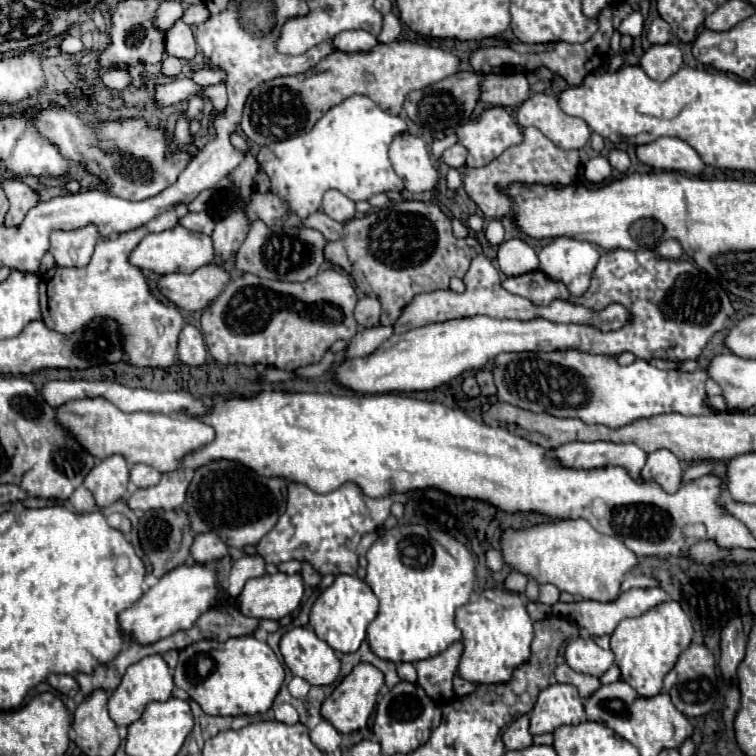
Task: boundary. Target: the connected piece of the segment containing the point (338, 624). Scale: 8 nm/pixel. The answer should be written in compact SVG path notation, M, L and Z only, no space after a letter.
M336 575L334 583L320 593L316 603L310 609L310 625L314 633L324 639L334 651L352 653L360 647L366 637L370 621L378 613L378 599L374 591L356 575Z

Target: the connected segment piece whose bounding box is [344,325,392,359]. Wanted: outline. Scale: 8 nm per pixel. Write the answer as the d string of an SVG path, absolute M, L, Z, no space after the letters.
M370 327L370 329L362 329L358 331L350 341L348 347L344 351L344 357L360 357L360 355L368 355L372 353L380 343L384 343L388 337L392 335L392 327Z

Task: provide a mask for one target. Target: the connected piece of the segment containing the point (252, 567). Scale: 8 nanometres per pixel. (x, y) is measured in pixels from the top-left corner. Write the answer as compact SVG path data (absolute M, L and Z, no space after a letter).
M242 555L238 561L234 561L234 565L230 569L226 591L232 597L236 597L248 579L262 577L264 573L266 573L264 571L264 559L260 555Z

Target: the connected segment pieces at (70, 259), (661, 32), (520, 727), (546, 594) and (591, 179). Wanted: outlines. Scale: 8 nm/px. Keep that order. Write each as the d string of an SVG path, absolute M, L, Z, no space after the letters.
M86 225L72 231L52 231L50 253L60 267L86 267L98 237L96 225Z
M656 17L650 27L648 27L648 33L646 33L646 39L650 43L668 43L672 39L672 33L670 33L670 27L668 23L662 19L662 17Z
M518 717L502 735L506 749L526 749L532 745L532 735L528 731L528 717Z
M544 583L544 585L540 585L540 603L546 603L546 605L554 605L556 601L558 601L558 595L560 595L560 591L554 587L554 585L550 585L550 583Z
M598 155L594 159L590 159L586 165L584 165L584 179L588 183L600 183L604 179L608 179L612 175L612 167L608 163L606 157Z

